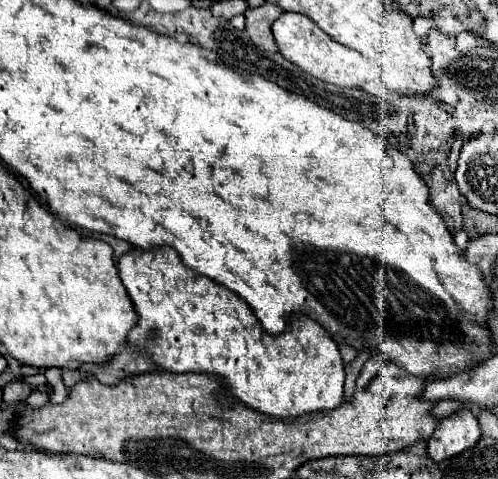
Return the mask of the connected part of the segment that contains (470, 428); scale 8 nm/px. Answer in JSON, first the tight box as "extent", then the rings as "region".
{"extent":[428,411,480,461],"region":[[[456,411],[450,417],[444,417],[432,437],[428,439],[428,455],[434,461],[450,459],[480,441],[478,419],[472,411]]]}

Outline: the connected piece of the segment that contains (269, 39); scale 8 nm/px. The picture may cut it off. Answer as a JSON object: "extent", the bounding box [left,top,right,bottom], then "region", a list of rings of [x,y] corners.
{"extent":[244,3,284,51],"region":[[[264,3],[262,7],[248,9],[244,13],[246,15],[246,33],[254,45],[268,49],[268,51],[278,51],[274,35],[272,35],[272,23],[282,13],[284,13],[282,7],[276,7],[272,3]]]}

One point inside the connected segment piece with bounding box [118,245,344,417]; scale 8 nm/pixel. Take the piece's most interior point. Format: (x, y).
(200, 326)

